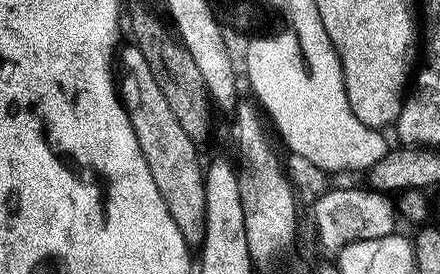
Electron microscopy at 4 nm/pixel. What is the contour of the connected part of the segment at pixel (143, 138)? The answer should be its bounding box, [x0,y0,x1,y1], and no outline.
[118,45,208,245]

